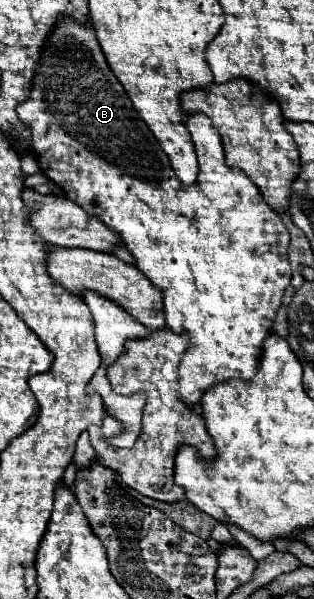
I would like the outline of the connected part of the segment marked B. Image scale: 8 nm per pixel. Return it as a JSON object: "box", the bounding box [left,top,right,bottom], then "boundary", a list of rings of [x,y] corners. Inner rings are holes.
{"box":[18,18,292,408],"boundary":[[[62,18],[58,22],[58,26],[54,28],[54,32],[50,34],[46,48],[40,56],[40,64],[38,64],[38,72],[34,76],[34,88],[30,92],[30,98],[26,102],[22,102],[22,106],[18,104],[18,116],[22,118],[22,122],[30,124],[32,128],[32,154],[42,170],[42,174],[48,176],[48,180],[52,180],[56,186],[60,186],[66,196],[70,200],[74,200],[78,206],[82,206],[86,212],[102,218],[102,222],[106,226],[112,226],[114,230],[118,230],[122,244],[132,252],[136,266],[142,270],[142,274],[164,292],[164,314],[166,314],[166,324],[172,332],[178,334],[188,334],[190,344],[188,344],[188,352],[180,362],[180,378],[178,378],[178,396],[182,398],[182,402],[186,402],[186,406],[190,404],[192,408],[202,400],[202,394],[216,382],[224,382],[230,378],[240,378],[240,380],[250,380],[256,374],[258,368],[258,358],[262,356],[262,346],[264,340],[272,334],[272,326],[276,320],[276,312],[282,304],[282,296],[284,290],[290,286],[292,280],[292,270],[288,264],[288,244],[290,244],[290,234],[288,228],[284,226],[282,218],[278,218],[278,214],[262,200],[262,194],[258,192],[256,184],[242,172],[242,170],[234,170],[228,168],[224,162],[224,148],[222,142],[218,138],[218,132],[214,130],[214,126],[210,126],[210,118],[202,116],[202,114],[190,114],[186,120],[186,128],[192,134],[192,142],[196,148],[196,156],[200,162],[200,176],[196,178],[194,184],[184,186],[180,184],[180,180],[176,178],[168,156],[162,152],[160,144],[156,142],[154,134],[150,132],[150,128],[138,118],[138,112],[134,110],[128,94],[124,92],[122,84],[116,80],[116,76],[112,74],[100,44],[96,40],[94,30],[88,24],[78,24],[74,18]]]}

